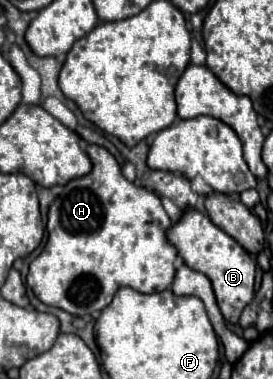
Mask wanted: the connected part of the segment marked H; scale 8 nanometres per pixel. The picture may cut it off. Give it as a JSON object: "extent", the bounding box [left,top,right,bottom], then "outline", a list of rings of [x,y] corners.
{"extent":[27,144,177,316],"outline":[[[89,144],[87,154],[93,162],[93,170],[87,176],[75,178],[65,184],[59,198],[51,204],[47,244],[43,252],[31,262],[27,274],[27,284],[41,302],[57,306],[73,316],[101,312],[111,302],[113,294],[123,286],[129,286],[143,294],[167,290],[175,276],[177,258],[177,248],[167,240],[167,230],[173,222],[167,216],[161,198],[151,190],[129,182],[121,174],[121,166],[117,164],[117,160],[105,148]]]}

